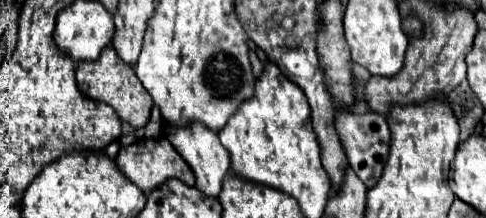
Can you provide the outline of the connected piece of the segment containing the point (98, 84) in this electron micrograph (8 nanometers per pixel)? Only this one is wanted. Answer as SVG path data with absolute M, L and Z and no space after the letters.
M105 47L99 55L99 59L95 61L79 61L75 67L75 77L77 77L77 85L79 91L89 97L89 99L97 99L97 101L105 101L109 103L117 115L121 117L121 121L131 123L135 129L141 129L147 125L149 121L149 111L151 111L151 95L143 89L141 81L135 75L133 65L125 63L113 47Z

